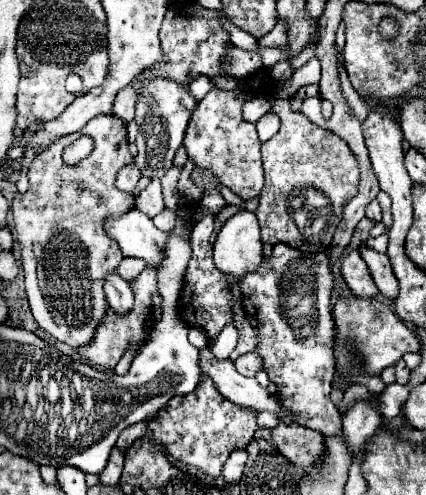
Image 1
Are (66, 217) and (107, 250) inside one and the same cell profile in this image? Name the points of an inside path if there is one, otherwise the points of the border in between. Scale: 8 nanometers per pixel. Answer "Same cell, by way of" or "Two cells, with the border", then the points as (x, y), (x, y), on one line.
Same cell, by way of (86, 231)

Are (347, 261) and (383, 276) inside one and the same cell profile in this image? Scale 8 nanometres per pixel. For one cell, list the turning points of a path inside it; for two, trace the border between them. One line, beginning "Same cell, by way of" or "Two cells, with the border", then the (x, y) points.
Two cells, with the border (359, 250), (360, 254), (363, 256), (364, 262), (366, 262), (368, 268), (370, 269), (372, 278), (374, 279), (376, 286), (378, 287), (379, 294)

